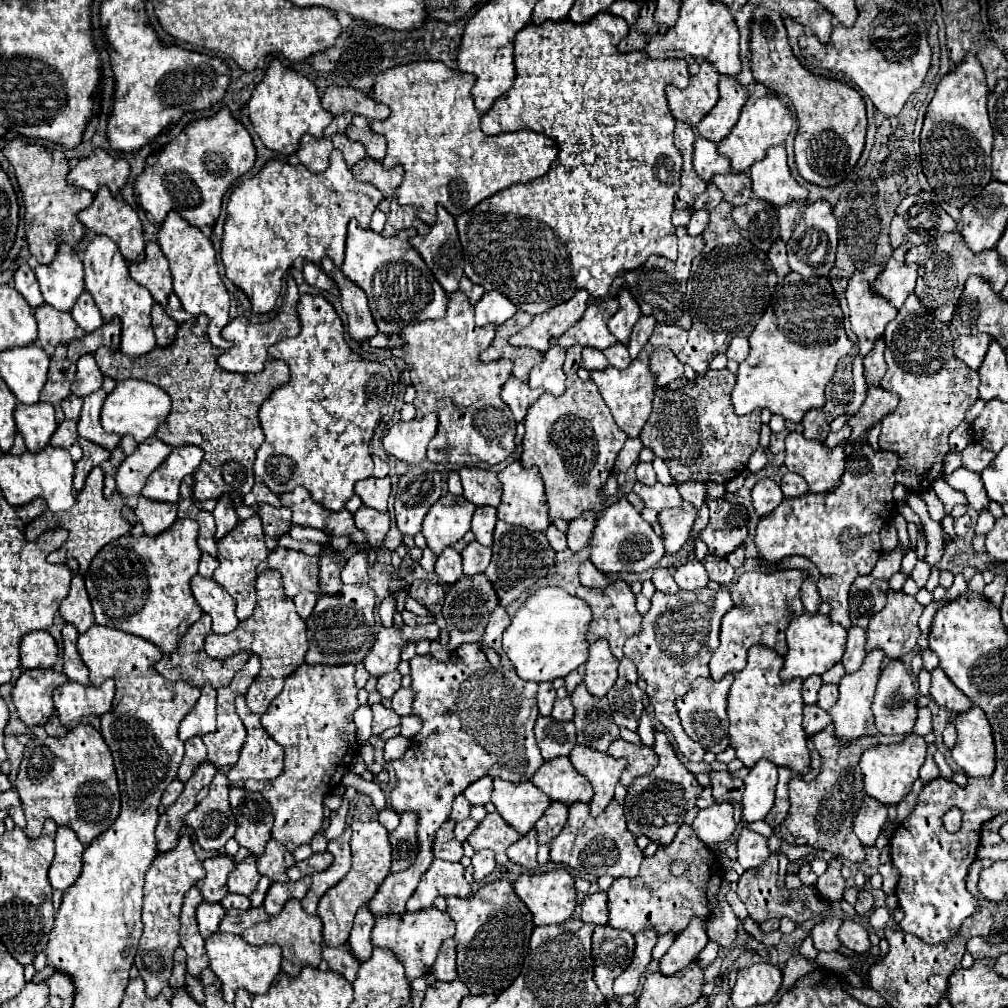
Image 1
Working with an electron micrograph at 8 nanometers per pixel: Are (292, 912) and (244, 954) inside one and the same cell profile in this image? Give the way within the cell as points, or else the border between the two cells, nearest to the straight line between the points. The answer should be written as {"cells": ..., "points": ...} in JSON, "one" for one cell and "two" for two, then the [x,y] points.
{"cells":"two","points":[[241,936],[243,941],[249,945],[264,946],[266,944],[273,944],[279,946],[280,950],[282,950],[280,970]]}

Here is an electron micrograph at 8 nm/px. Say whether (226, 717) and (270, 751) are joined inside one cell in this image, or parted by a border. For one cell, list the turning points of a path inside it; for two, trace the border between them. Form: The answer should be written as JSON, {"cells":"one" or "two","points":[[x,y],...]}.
{"cells":"two","points":[[229,766],[237,762],[241,747],[245,744],[246,729],[243,721],[237,715],[234,706],[235,699],[239,695],[244,695]]}

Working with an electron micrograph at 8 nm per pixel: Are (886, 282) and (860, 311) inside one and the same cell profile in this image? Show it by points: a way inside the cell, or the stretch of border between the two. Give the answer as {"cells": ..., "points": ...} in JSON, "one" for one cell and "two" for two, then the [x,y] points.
{"cells":"two","points":[[882,268],[876,279],[872,280],[871,289],[882,298],[888,299],[888,302],[891,302],[891,305],[895,306],[898,310]]}

